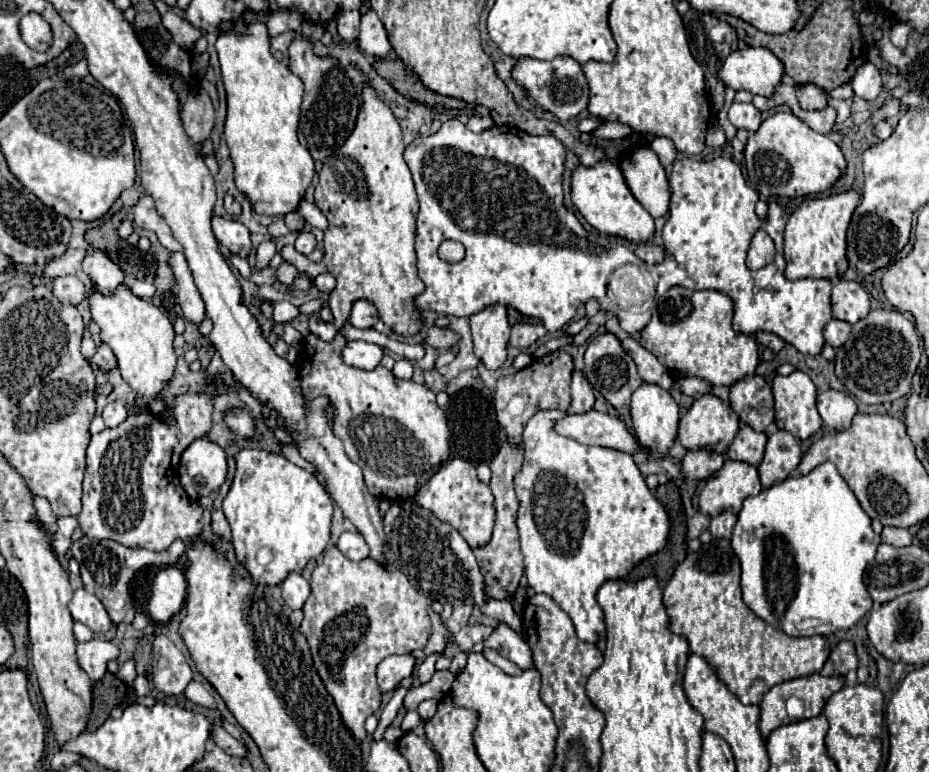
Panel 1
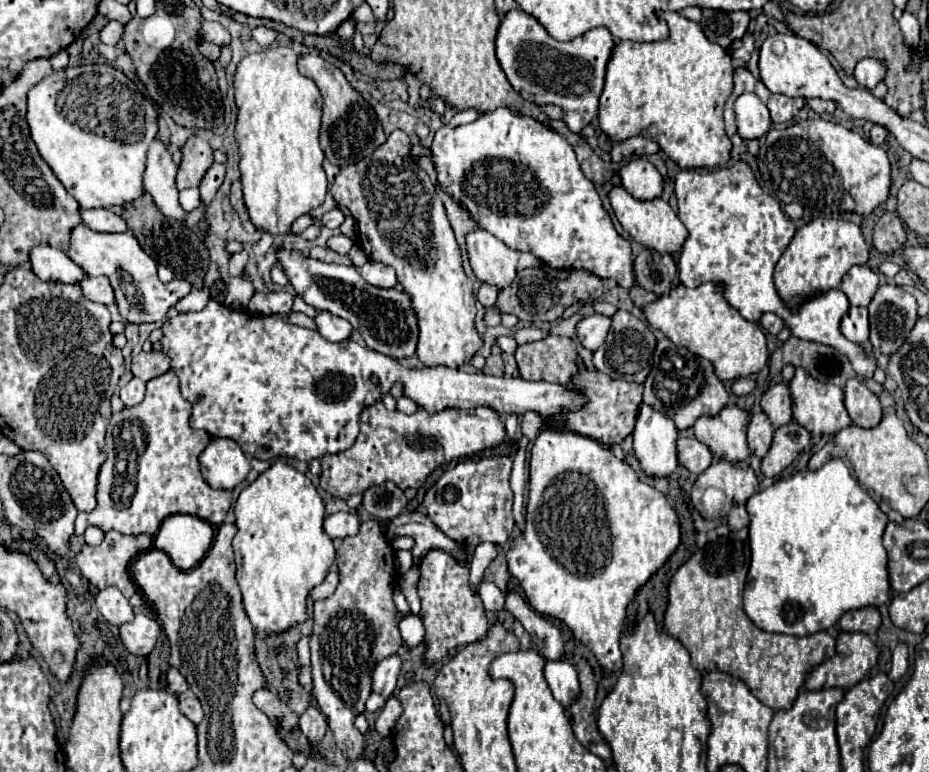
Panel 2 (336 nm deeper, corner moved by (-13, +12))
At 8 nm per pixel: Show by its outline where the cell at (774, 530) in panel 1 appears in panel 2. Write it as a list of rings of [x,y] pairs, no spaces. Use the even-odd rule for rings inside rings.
[[[831,459],[817,471],[807,469],[789,479],[779,479],[747,501],[747,513],[751,517],[751,565],[743,593],[743,609],[763,631],[803,637],[829,629],[847,611],[869,605],[879,607],[889,601],[887,551],[881,539],[887,527],[887,515],[857,483],[841,459]]]

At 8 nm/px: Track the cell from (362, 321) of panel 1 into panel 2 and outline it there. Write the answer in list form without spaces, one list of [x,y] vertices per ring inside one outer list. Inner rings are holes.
[[[367,261],[361,269],[359,269],[361,277],[371,283],[373,287],[381,287],[381,289],[391,289],[397,285],[397,279],[395,279],[395,271],[393,267],[389,265],[383,265],[383,263],[373,263],[373,261]]]

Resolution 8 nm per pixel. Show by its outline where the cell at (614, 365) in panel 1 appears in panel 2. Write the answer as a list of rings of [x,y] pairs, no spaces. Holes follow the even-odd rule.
[[[617,311],[611,317],[611,331],[605,339],[605,343],[593,353],[593,363],[597,367],[597,371],[609,375],[611,379],[621,379],[621,381],[629,381],[629,383],[645,383],[649,371],[651,371],[651,357],[655,351],[655,337],[649,331],[649,327],[639,321],[635,315],[631,315],[629,311]]]

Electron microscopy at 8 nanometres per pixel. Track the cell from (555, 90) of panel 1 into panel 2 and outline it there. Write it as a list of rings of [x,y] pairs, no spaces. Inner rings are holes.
[[[509,11],[501,19],[497,31],[497,59],[513,85],[513,89],[527,101],[537,105],[559,105],[565,111],[563,121],[579,133],[597,115],[599,95],[605,81],[605,67],[615,45],[615,37],[605,27],[595,27],[573,41],[559,43],[523,11]]]

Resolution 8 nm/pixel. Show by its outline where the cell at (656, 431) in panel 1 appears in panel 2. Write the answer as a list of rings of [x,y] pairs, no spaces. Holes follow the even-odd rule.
[[[645,403],[641,405],[639,415],[637,415],[637,423],[635,423],[635,431],[633,431],[633,439],[635,439],[633,451],[635,451],[635,457],[639,459],[639,463],[647,475],[669,477],[677,469],[677,465],[679,465],[677,437],[679,437],[679,431],[677,431],[671,417],[667,417],[661,411],[655,411],[651,405],[645,405]]]

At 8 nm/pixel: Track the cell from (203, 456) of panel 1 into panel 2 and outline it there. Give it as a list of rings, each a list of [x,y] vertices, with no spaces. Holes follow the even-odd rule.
[[[211,439],[199,455],[203,479],[213,489],[233,489],[249,473],[249,459],[233,439]]]

